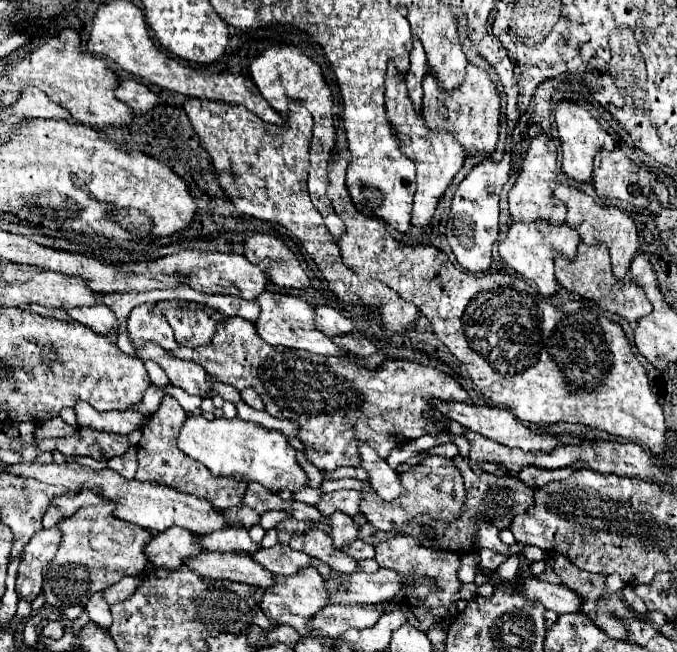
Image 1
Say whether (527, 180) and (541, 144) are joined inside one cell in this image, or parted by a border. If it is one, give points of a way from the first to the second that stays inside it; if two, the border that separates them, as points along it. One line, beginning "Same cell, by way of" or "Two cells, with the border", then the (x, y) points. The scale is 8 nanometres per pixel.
Same cell, by way of (530, 156)

